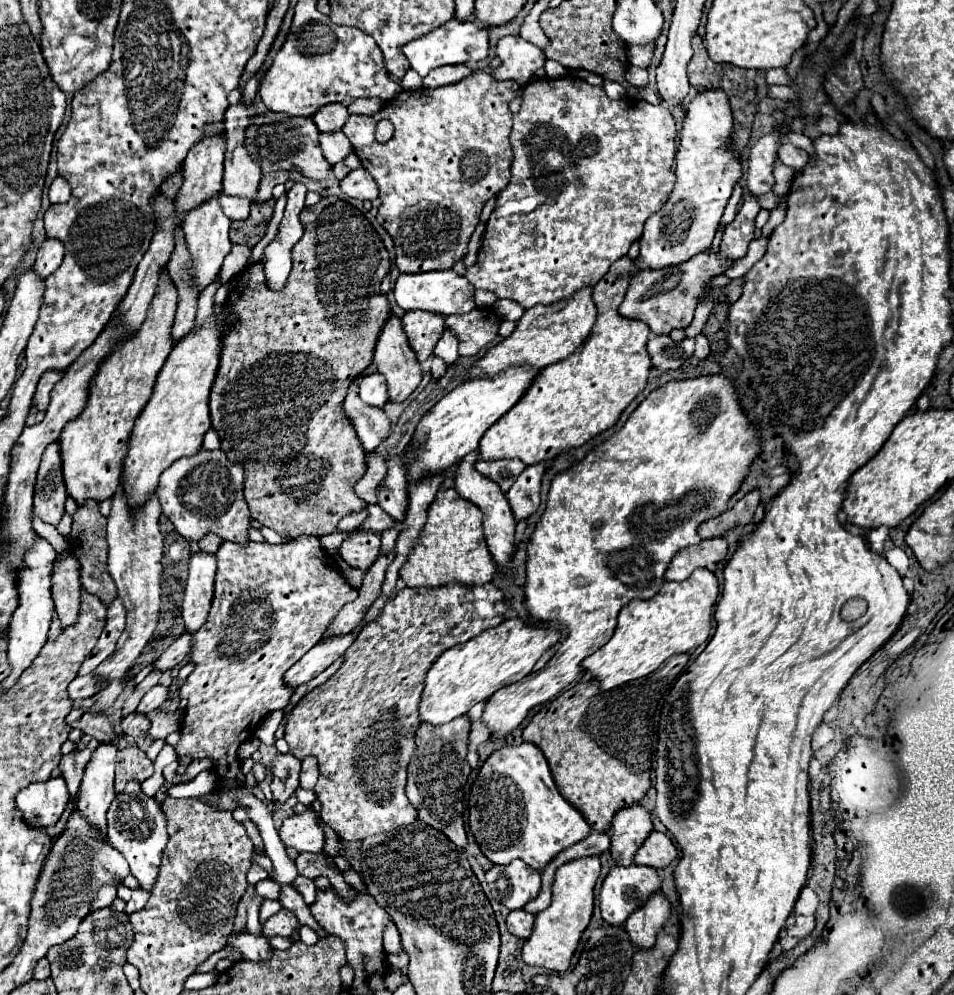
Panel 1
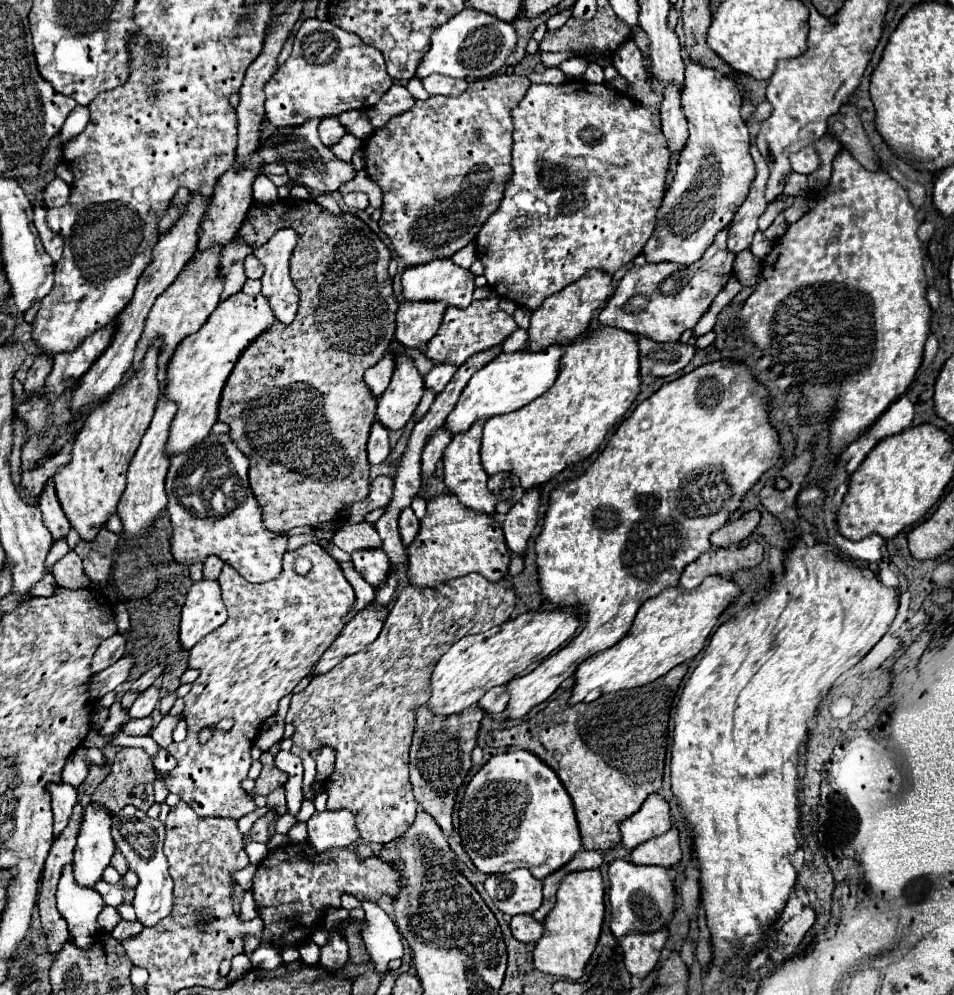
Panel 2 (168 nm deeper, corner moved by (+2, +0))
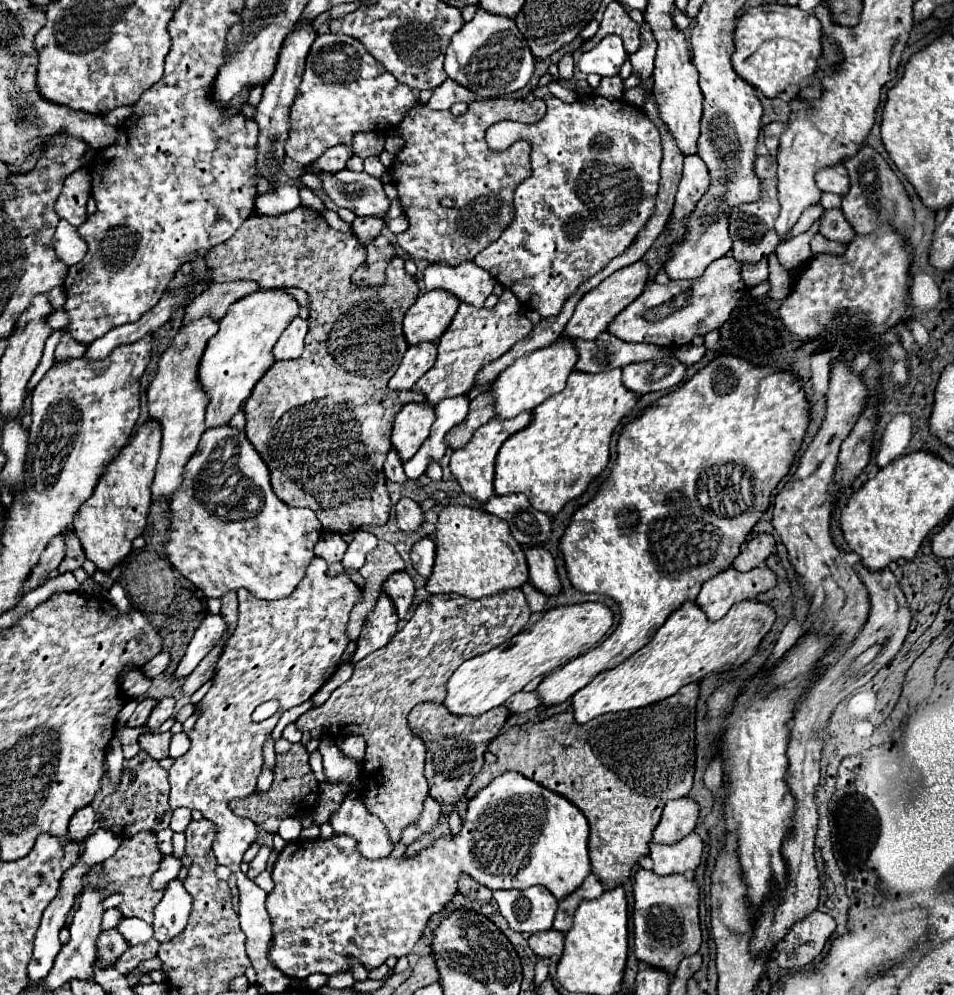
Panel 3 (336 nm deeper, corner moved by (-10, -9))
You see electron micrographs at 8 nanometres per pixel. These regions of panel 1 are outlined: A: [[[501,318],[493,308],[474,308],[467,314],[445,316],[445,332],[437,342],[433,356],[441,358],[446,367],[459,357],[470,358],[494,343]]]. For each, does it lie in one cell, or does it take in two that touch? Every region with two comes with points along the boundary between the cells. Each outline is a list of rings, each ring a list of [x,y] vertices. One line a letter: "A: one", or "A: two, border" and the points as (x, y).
A: two, border (445, 329), (457, 340), (459, 356)

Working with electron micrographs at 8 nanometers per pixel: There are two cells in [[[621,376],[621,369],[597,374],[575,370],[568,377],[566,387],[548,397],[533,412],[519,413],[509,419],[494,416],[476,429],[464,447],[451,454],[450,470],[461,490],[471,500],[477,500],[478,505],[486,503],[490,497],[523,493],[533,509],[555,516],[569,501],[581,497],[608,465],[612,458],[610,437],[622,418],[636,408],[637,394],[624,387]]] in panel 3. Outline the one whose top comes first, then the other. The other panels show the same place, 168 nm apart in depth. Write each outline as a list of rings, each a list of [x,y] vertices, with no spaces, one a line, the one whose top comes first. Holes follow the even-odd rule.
[[[621,369],[597,374],[575,370],[560,393],[548,397],[544,403],[538,405],[533,410],[531,425],[506,439],[498,451],[493,484],[495,496],[523,493],[533,509],[551,517],[569,501],[581,497],[612,458],[610,437],[614,429],[637,405],[637,394],[624,387],[621,376]]]
[[[533,412],[519,413],[509,419],[503,419],[494,416],[490,421],[486,422],[484,426],[480,426],[473,433],[472,438],[464,447],[455,449],[452,452],[450,459],[450,470],[453,477],[455,477],[461,486],[461,490],[464,490],[466,495],[471,497],[471,500],[477,500],[478,505],[486,503],[490,497],[494,497],[494,472],[495,472],[495,460],[498,455],[498,451],[506,439],[514,435],[522,429],[526,429],[531,425],[533,418]]]

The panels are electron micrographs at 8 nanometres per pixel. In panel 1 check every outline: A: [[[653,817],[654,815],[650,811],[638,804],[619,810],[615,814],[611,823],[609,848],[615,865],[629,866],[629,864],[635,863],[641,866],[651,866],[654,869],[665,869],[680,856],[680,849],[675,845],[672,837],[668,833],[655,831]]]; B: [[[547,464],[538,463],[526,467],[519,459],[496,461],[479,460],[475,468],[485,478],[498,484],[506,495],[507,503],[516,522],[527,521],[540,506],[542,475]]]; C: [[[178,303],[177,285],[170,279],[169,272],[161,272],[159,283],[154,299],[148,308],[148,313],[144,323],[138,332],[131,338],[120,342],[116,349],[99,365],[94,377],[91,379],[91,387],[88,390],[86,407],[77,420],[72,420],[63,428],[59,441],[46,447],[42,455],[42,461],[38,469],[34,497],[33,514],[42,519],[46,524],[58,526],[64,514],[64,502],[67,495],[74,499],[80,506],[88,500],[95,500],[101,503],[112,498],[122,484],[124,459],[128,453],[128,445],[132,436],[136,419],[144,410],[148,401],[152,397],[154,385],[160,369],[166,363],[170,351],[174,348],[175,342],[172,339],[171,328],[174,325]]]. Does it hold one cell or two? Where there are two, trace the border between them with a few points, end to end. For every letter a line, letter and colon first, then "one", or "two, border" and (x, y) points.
A: two, border (654, 831), (637, 848), (632, 858), (633, 862)
B: two, border (527, 467), (515, 478), (506, 495)
C: two, border (59, 441), (61, 473), (67, 494)

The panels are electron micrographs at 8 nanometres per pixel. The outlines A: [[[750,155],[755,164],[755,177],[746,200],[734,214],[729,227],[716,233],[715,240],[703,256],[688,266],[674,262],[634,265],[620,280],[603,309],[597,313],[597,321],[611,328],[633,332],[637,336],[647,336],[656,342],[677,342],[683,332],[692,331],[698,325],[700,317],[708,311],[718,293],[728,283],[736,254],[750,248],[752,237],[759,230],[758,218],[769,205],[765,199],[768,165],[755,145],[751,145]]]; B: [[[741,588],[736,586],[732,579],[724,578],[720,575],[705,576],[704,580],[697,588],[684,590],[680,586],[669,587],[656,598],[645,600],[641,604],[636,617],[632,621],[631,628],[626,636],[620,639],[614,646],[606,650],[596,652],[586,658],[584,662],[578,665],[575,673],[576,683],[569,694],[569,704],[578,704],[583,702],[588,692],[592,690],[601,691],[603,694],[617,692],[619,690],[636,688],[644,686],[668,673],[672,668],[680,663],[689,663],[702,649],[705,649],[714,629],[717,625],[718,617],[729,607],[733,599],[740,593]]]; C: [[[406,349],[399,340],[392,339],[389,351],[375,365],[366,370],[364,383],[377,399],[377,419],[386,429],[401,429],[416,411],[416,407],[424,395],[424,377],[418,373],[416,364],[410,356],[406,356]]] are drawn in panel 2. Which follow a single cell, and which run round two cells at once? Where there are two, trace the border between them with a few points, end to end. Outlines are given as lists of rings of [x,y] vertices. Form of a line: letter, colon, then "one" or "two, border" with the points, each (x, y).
A: two, border (729, 227), (726, 246), (735, 255)
B: one
C: two, border (388, 352), (393, 357), (393, 370), (388, 385), (376, 398)

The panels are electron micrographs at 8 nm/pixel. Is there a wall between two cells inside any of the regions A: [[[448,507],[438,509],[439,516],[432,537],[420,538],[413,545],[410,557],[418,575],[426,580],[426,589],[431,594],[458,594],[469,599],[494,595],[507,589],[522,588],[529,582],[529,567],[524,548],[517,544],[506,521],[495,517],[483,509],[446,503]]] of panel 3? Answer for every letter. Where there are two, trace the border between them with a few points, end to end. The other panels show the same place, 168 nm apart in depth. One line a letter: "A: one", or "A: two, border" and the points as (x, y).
A: two, border (432, 537), (435, 555), (431, 573), (426, 580)

